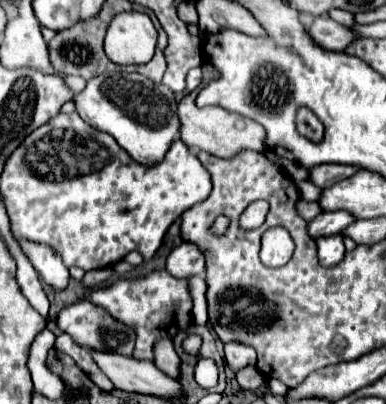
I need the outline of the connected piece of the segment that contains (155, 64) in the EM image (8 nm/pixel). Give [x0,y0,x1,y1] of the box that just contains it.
[126,16,168,84]

